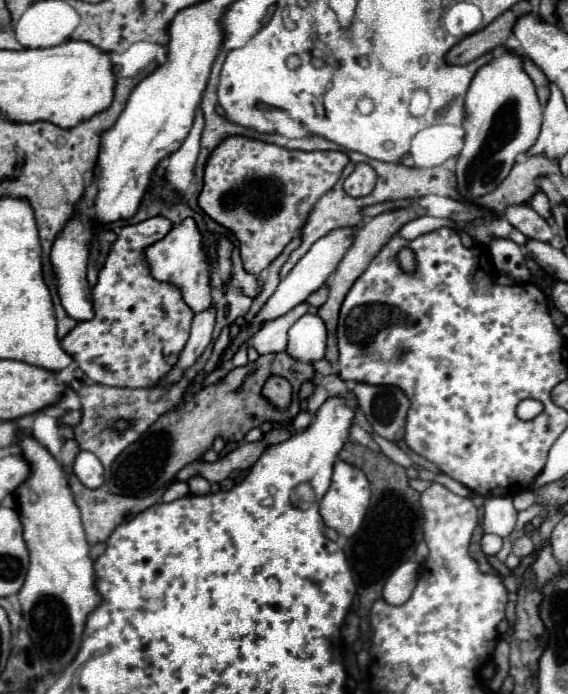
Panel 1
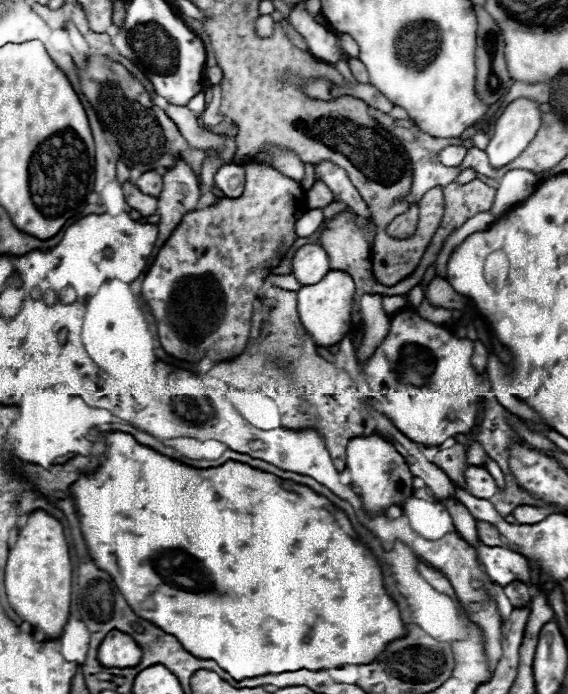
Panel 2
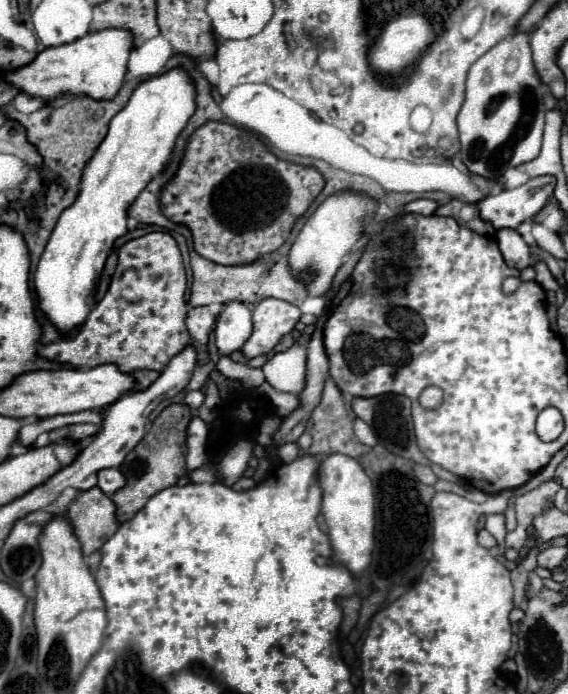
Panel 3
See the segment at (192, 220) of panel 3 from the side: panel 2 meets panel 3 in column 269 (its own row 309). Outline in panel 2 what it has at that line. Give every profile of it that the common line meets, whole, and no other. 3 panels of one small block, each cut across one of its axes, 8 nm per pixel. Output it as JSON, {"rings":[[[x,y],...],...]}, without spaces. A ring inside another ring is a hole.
{"rings":[[[254,160],[244,164],[246,186],[240,198],[217,198],[214,205],[206,210],[194,210],[182,218],[174,234],[164,242],[154,262],[150,264],[144,282],[142,298],[150,306],[156,318],[158,338],[162,348],[184,362],[198,362],[200,358],[210,358],[214,352],[230,352],[230,356],[218,358],[218,362],[242,354],[250,338],[250,322],[254,300],[260,296],[266,276],[280,264],[284,254],[290,250],[298,238],[294,224],[300,216],[308,212],[306,190],[294,178],[288,178],[266,164],[256,164]]]}

